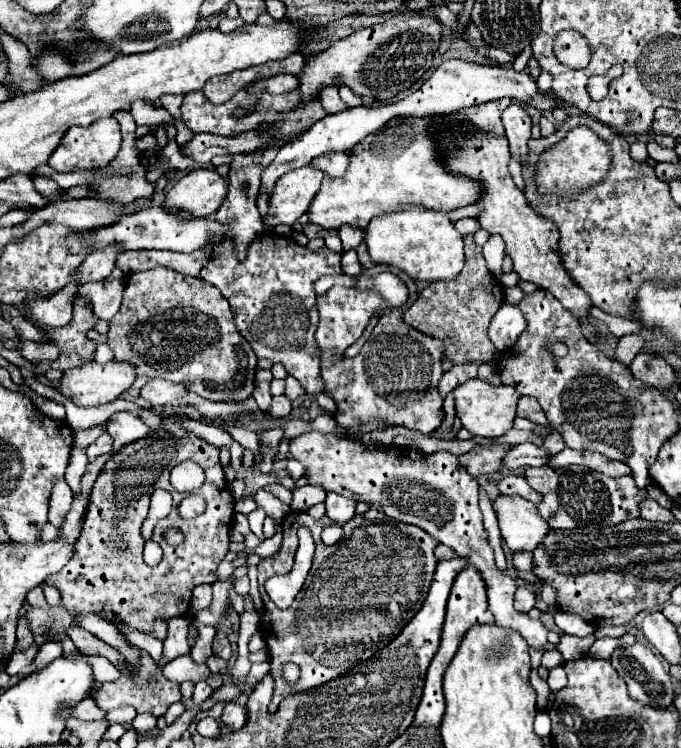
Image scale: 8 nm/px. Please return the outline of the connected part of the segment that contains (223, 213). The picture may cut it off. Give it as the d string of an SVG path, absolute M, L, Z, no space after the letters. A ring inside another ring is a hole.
M266 148L266 150L254 152L254 154L236 154L230 164L228 196L214 218L222 220L222 224L230 224L230 236L226 236L226 238L230 238L234 242L238 260L246 258L246 246L250 246L250 240L254 240L254 236L260 236L264 232L262 216L256 208L256 198L258 198L258 190L260 190L262 168L266 168L266 164L270 164L270 160L274 160L276 152L278 152L278 148Z

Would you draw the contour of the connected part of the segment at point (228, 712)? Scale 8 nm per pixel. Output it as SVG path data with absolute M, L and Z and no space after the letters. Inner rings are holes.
M238 702L226 704L224 714L222 714L222 722L228 728L232 728L232 730L240 730L248 722L248 710L246 710L246 706L242 706Z

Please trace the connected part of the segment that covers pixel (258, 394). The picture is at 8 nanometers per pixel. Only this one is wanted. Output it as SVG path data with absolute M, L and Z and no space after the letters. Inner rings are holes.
M256 368L256 380L254 380L254 398L260 406L262 412L268 410L270 402L272 402L272 394L270 394L270 382L274 380L270 370L260 370Z

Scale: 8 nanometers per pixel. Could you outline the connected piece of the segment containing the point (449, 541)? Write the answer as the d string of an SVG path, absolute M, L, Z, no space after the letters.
M306 432L292 440L288 458L296 458L306 466L310 484L322 484L328 492L334 490L346 498L366 502L370 508L398 522L420 526L430 536L450 546L456 556L466 558L468 564L474 564L474 568L482 572L496 624L518 630L532 648L546 646L548 628L540 620L516 612L512 606L518 584L494 564L494 552L488 544L488 532L484 530L482 512L478 508L478 482L460 466L454 454L446 450L424 454L402 446L350 444L346 436Z

